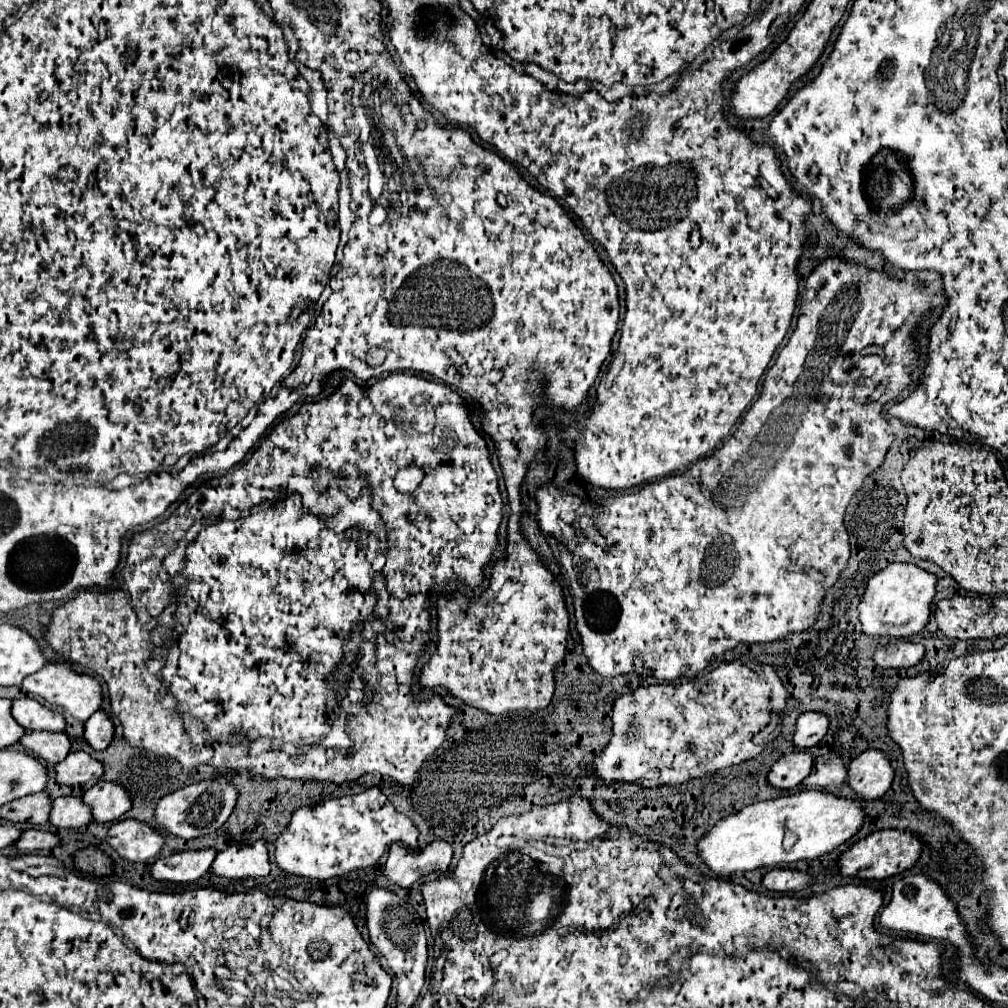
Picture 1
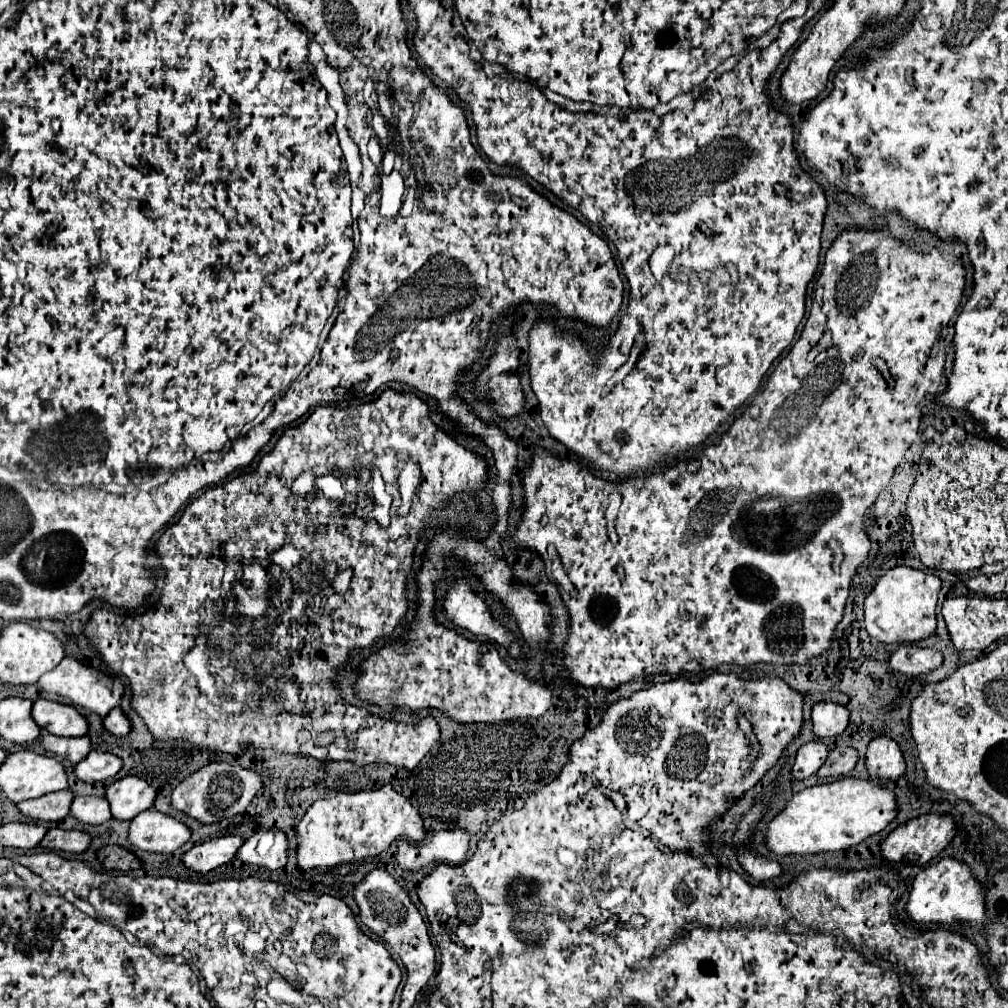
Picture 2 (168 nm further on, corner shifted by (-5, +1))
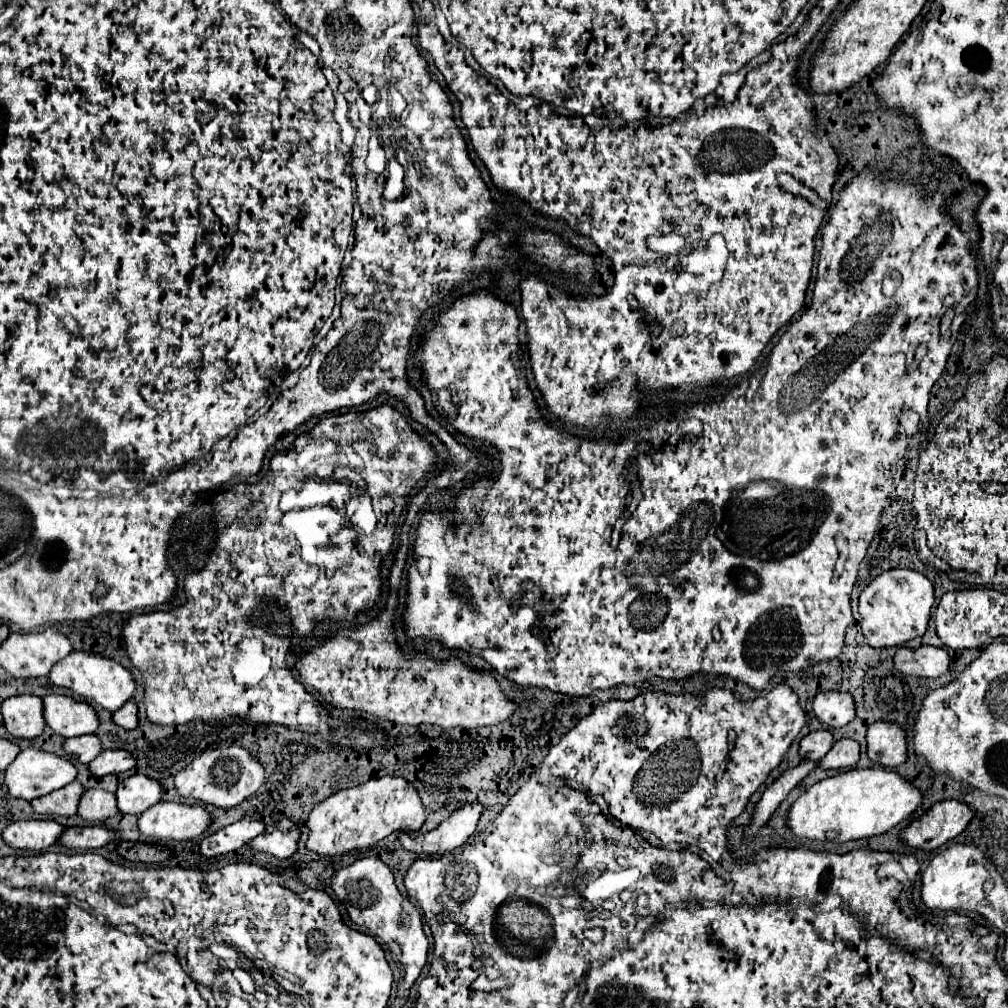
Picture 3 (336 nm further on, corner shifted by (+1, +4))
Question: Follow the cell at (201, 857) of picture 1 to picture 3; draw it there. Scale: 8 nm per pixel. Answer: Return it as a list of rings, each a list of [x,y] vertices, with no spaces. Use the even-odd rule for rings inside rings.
[[[240,820],[236,824],[230,824],[210,836],[206,836],[200,844],[200,854],[204,858],[214,858],[220,854],[234,852],[234,850],[242,848],[246,842],[250,842],[256,834],[262,834],[262,832],[264,832],[262,822]]]

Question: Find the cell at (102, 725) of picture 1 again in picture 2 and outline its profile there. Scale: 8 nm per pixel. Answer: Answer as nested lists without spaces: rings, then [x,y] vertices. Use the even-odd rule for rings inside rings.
[[[120,707],[112,709],[110,715],[104,719],[104,727],[112,733],[112,735],[128,735],[132,731],[132,723],[130,719],[122,713]]]

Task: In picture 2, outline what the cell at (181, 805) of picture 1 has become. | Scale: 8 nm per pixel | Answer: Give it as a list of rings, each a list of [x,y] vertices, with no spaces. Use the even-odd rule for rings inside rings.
[[[226,761],[210,763],[196,773],[188,775],[172,793],[172,807],[186,813],[192,819],[202,821],[204,825],[222,821],[226,817],[234,817],[242,813],[248,803],[254,799],[254,795],[260,791],[262,779],[256,771],[244,769],[240,765],[232,765]]]

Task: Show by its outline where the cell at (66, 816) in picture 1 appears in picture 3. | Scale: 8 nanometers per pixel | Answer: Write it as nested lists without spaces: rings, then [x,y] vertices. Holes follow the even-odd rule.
[[[86,790],[78,804],[78,816],[88,822],[104,822],[118,812],[116,796],[106,790]]]

